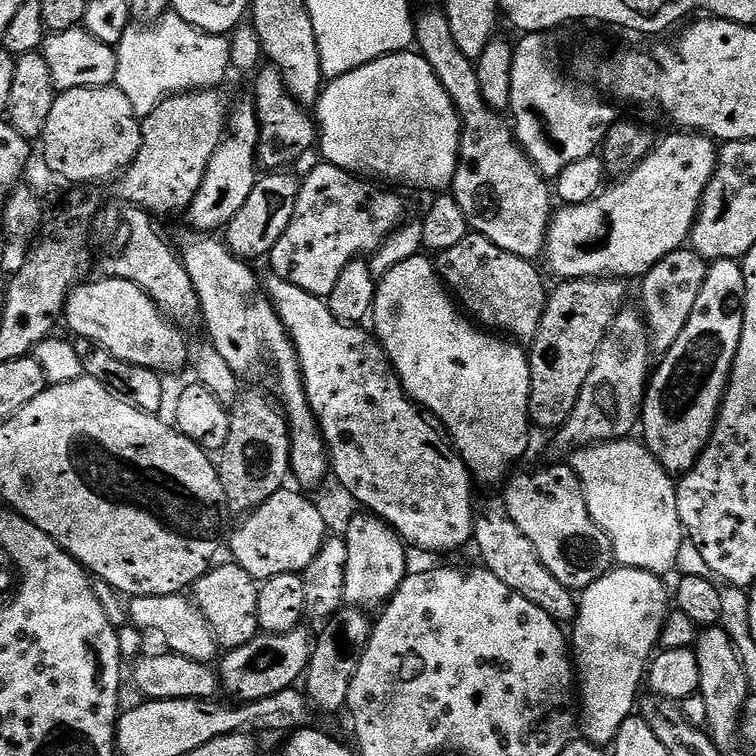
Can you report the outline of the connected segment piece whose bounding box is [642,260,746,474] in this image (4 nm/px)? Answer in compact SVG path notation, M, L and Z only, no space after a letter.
M713 260L708 264L708 273L706 274L706 282L702 282L702 290L698 294L698 302L694 306L694 310L690 314L690 322L686 322L686 330L682 330L682 334L678 334L678 342L674 342L674 346L670 346L668 352L663 353L660 365L655 365L654 371L651 373L647 389L644 393L644 406L642 409L642 428L644 424L644 436L642 443L652 452L654 458L657 459L662 467L671 474L683 474L688 472L696 464L696 459L704 452L709 440L712 439L712 431L716 425L716 415L720 412L720 404L724 401L724 391L728 389L728 379L732 373L734 366L734 358L738 354L738 346L742 338L742 326L744 325L744 299L746 298L746 278L740 260Z

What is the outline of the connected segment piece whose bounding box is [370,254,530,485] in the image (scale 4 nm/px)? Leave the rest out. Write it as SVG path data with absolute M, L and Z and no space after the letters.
M424 254L406 258L406 262L394 266L394 270L379 277L370 324L373 324L371 327L374 335L388 355L409 400L423 409L429 417L437 416L444 423L443 431L450 437L456 455L464 461L469 473L479 483L481 480L484 484L499 485L509 475L508 467L528 452L528 352L520 349L523 347L511 339L497 338L477 327L458 307L457 301L436 273L435 263L427 258L429 259Z

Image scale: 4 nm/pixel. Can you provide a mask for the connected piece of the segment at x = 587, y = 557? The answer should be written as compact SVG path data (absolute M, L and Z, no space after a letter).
M567 463L556 464L553 468L538 469L533 476L514 476L503 485L503 507L518 530L530 538L542 566L546 566L546 570L550 570L562 586L583 590L612 571L611 542L592 521L582 482L571 466Z

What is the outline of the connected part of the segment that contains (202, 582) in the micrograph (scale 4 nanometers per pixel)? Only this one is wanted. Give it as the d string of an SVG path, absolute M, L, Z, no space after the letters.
M235 562L217 563L204 577L196 581L190 596L200 613L206 618L216 635L217 645L221 649L231 650L246 646L260 632L258 626L258 594L260 584L242 566Z

